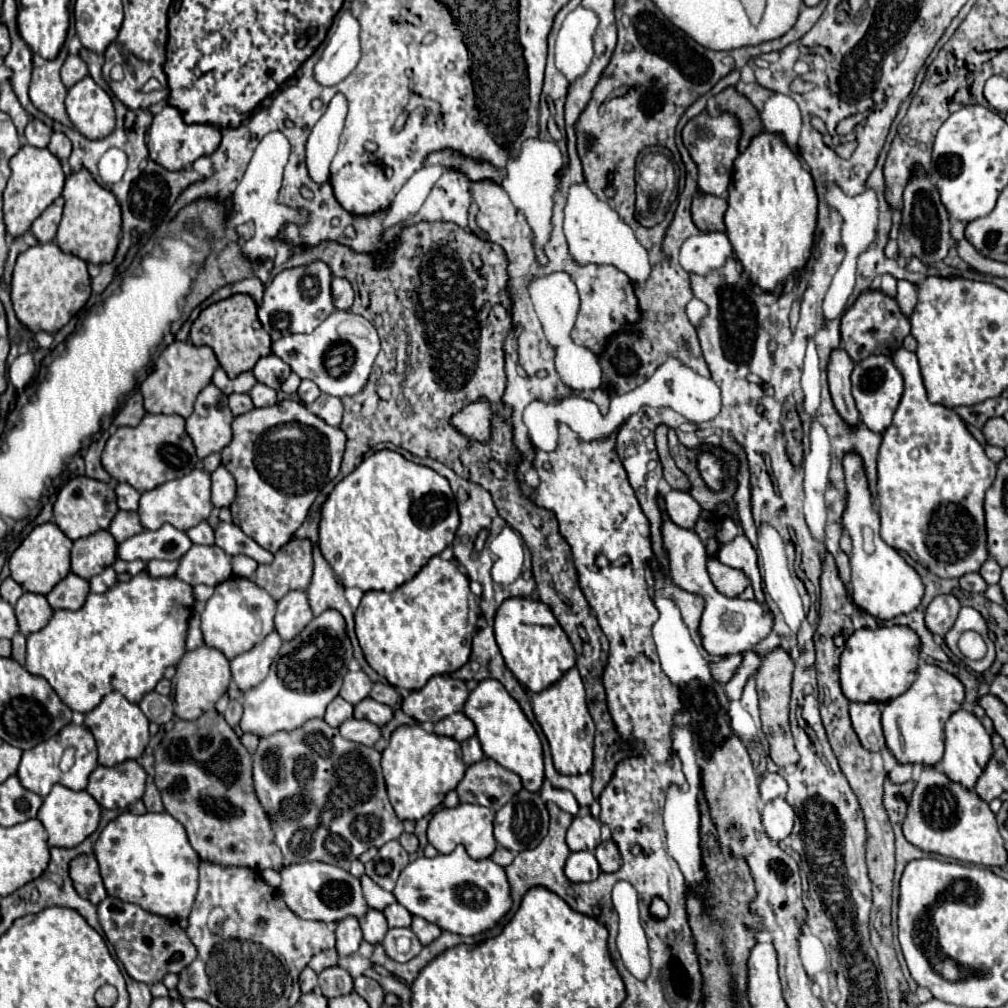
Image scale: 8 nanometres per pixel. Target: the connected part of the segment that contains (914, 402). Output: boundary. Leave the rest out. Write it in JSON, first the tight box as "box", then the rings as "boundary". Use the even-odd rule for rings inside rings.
{"box":[877,348,995,578],"boundary":[[[899,348],[893,354],[893,362],[905,378],[905,392],[903,392],[899,408],[893,416],[893,424],[883,434],[879,460],[877,460],[877,472],[879,472],[877,496],[881,502],[881,508],[879,508],[881,538],[895,550],[907,552],[915,562],[923,564],[935,576],[961,578],[963,574],[977,572],[981,568],[981,564],[989,558],[983,498],[985,498],[987,488],[995,480],[995,462],[991,462],[985,456],[983,446],[969,434],[963,420],[951,408],[931,404],[927,400],[927,392],[923,390],[923,380],[919,374],[919,362],[913,352]],[[949,504],[959,506],[961,510],[957,514],[953,514],[955,520],[951,520],[951,516],[945,514],[945,518],[947,518],[945,528],[939,528],[937,526],[937,522],[941,522],[939,508],[945,508]]]}

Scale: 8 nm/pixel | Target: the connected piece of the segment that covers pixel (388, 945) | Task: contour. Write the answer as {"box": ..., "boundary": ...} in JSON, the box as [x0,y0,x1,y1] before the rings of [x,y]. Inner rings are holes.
{"box":[383,928,423,962],"boundary":[[[391,928],[383,940],[383,948],[387,952],[389,958],[397,960],[397,962],[407,962],[411,958],[415,958],[415,954],[419,954],[419,950],[423,948],[417,940],[417,936],[411,932],[411,928]],[[397,938],[409,938],[411,940],[411,948],[407,952],[399,952],[397,950]]]}

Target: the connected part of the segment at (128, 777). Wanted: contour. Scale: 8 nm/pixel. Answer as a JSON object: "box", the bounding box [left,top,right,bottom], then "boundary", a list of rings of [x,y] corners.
{"box":[87,760,145,808],"boundary":[[[127,760],[117,766],[97,766],[89,776],[87,792],[103,806],[103,808],[129,808],[133,806],[145,792],[145,770],[137,760]]]}

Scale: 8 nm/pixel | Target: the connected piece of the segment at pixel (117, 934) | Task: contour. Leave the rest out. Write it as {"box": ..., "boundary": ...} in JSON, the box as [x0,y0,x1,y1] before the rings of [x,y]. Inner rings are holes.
{"box":[97,896,197,986],"boundary":[[[107,896],[103,902],[99,902],[97,912],[105,938],[113,944],[115,954],[123,962],[127,974],[137,982],[145,982],[149,986],[161,982],[165,974],[169,972],[179,974],[197,956],[195,946],[175,920],[151,914],[141,906],[123,902],[113,896]]]}

